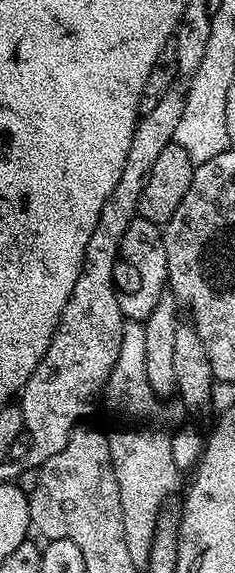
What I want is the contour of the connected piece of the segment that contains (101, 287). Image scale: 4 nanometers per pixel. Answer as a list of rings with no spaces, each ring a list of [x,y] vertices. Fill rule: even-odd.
[[[182,85],[171,86],[169,92],[161,96],[157,108],[143,114],[135,124],[133,144],[129,144],[129,156],[125,156],[125,168],[121,168],[121,180],[117,180],[113,196],[105,200],[97,228],[93,228],[93,236],[89,236],[89,244],[85,244],[85,260],[77,276],[77,284],[73,284],[73,296],[69,296],[61,312],[61,320],[53,332],[53,340],[23,385],[17,402],[23,413],[23,429],[31,435],[29,452],[21,460],[22,465],[41,467],[49,456],[57,456],[57,452],[65,448],[69,432],[86,419],[83,417],[90,412],[91,405],[98,398],[100,401],[113,372],[113,364],[117,364],[125,321],[115,291],[117,256],[125,228],[129,228],[139,213],[139,201],[149,168],[153,168],[160,152],[175,140],[177,120],[183,111],[184,93]]]

